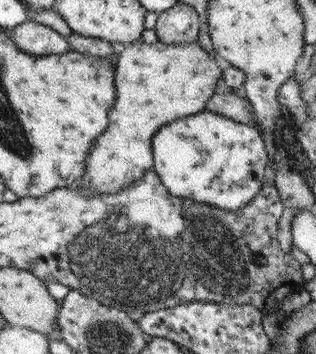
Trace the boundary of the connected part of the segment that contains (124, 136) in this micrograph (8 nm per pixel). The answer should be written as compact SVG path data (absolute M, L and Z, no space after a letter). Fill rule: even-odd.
M155 40L153 43L143 43L141 41L131 42L120 46L119 50L116 51L116 56L113 59L113 62L113 87L115 88L115 101L113 101L113 105L111 105L111 107L109 107L109 111L107 111L107 129L105 129L105 132L95 141L95 143L93 143L93 147L91 147L89 155L85 157L85 173L81 175L81 177L86 177L88 182L87 184L80 185L79 188L81 188L81 190L87 190L89 194L115 194L117 190L127 188L127 184L131 184L135 182L135 180L139 180L141 175L145 174L145 170L152 167L152 151L150 143L153 135L158 131L158 128L181 117L187 117L195 113L202 112L204 110L203 107L205 107L205 103L207 103L208 99L214 94L213 90L215 88L215 83L217 83L217 80L222 77L223 68L223 63L218 58L209 56L209 52L207 52L207 50L203 50L197 41L189 42L187 44L165 44L163 42L159 42L158 40Z

